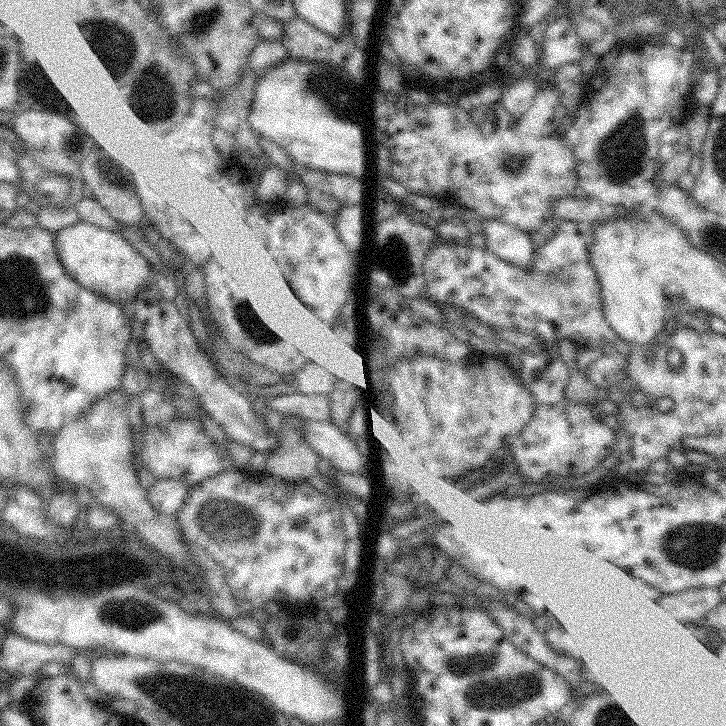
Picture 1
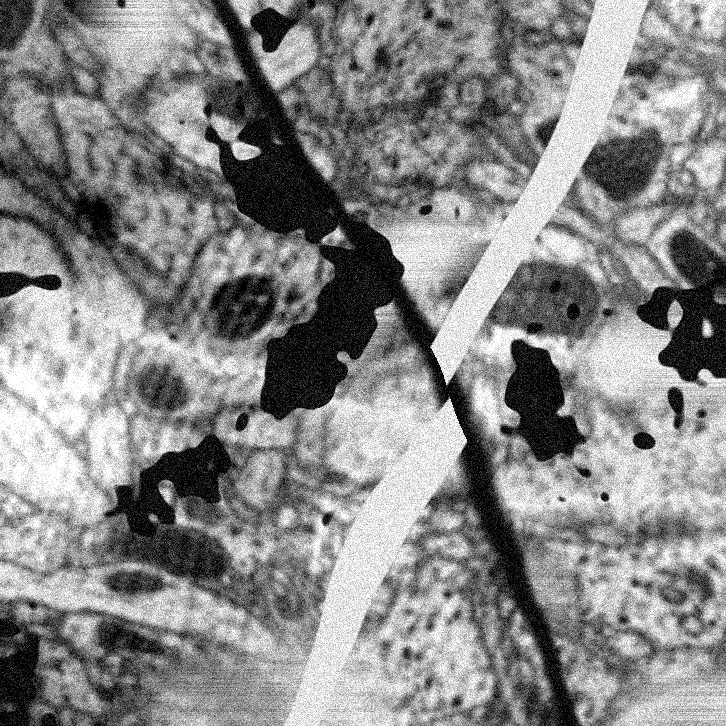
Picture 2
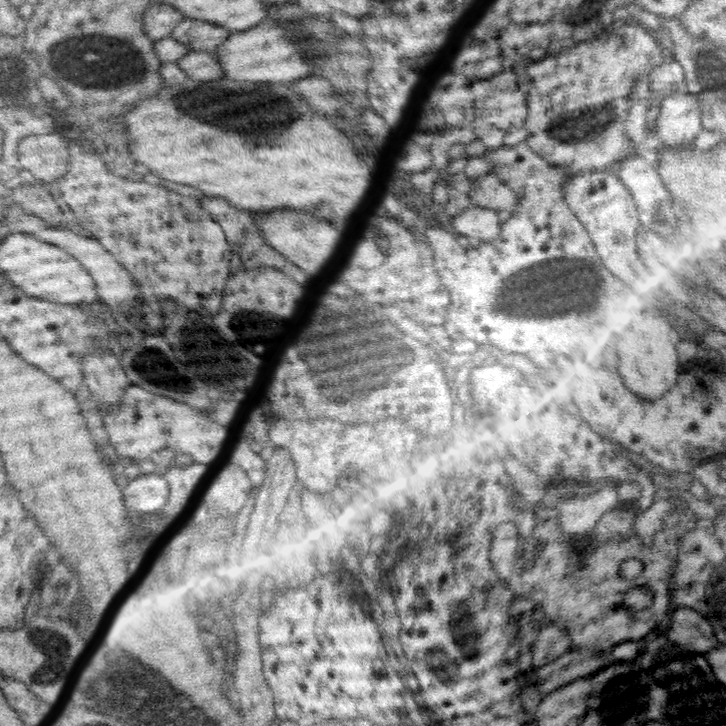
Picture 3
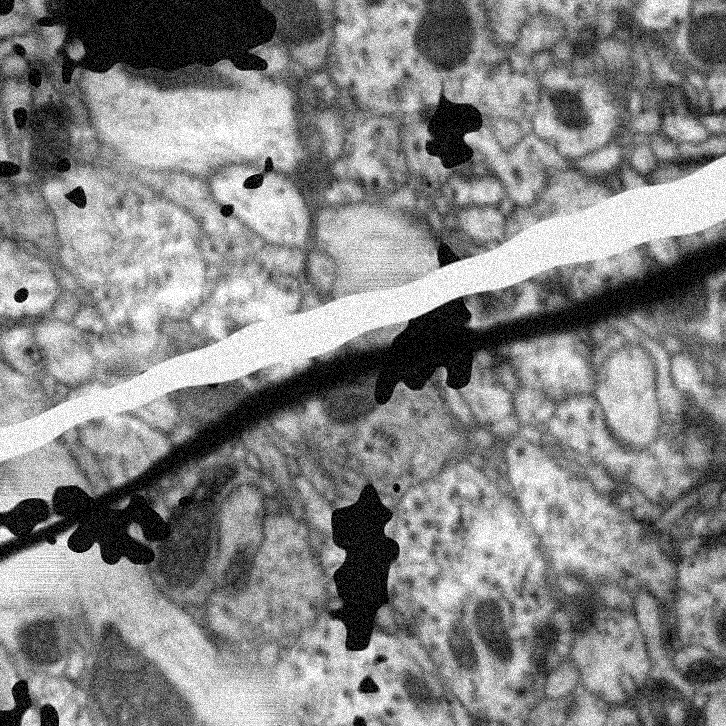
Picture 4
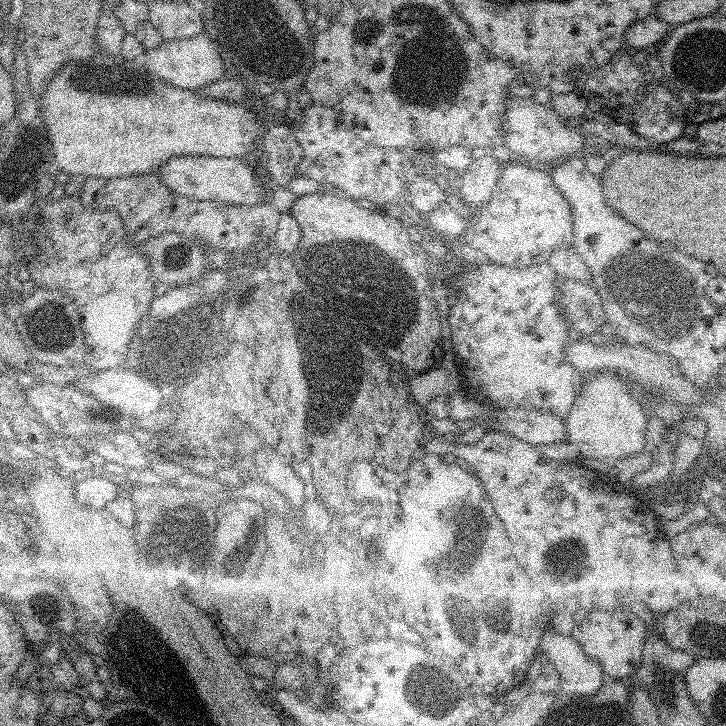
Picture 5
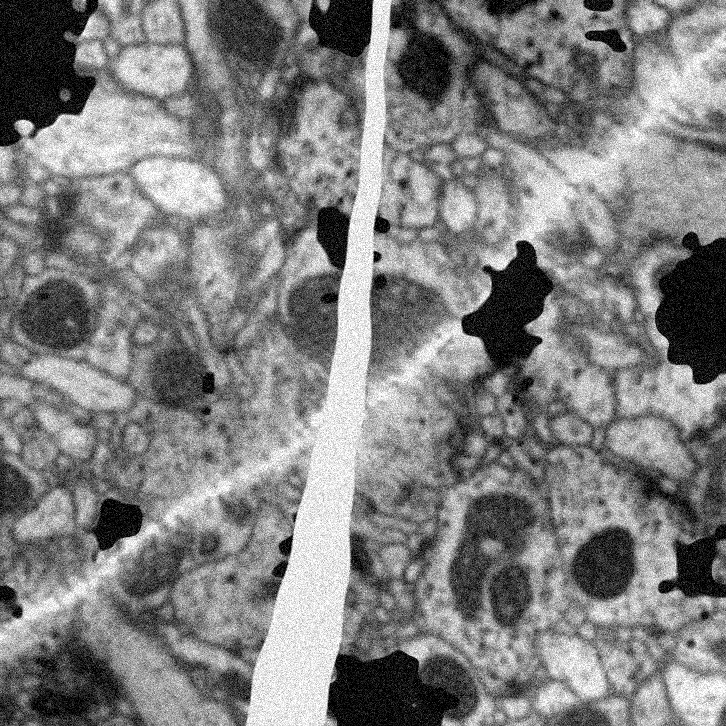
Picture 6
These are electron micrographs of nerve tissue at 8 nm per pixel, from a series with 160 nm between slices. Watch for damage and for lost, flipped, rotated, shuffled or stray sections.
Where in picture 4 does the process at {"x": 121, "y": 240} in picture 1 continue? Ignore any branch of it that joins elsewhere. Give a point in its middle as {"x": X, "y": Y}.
{"x": 0, "y": 278}

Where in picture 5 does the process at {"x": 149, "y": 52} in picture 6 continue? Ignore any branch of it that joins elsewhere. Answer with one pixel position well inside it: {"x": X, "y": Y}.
{"x": 193, "y": 64}

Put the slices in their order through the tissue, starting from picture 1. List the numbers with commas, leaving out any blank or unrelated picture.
1, 2, 3, 4, 5, 6

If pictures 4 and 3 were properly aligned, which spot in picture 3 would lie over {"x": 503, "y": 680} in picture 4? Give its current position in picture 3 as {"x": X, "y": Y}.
{"x": 464, "y": 682}

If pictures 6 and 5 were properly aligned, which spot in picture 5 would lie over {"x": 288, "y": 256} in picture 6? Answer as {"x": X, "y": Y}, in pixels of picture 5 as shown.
{"x": 289, "y": 219}

